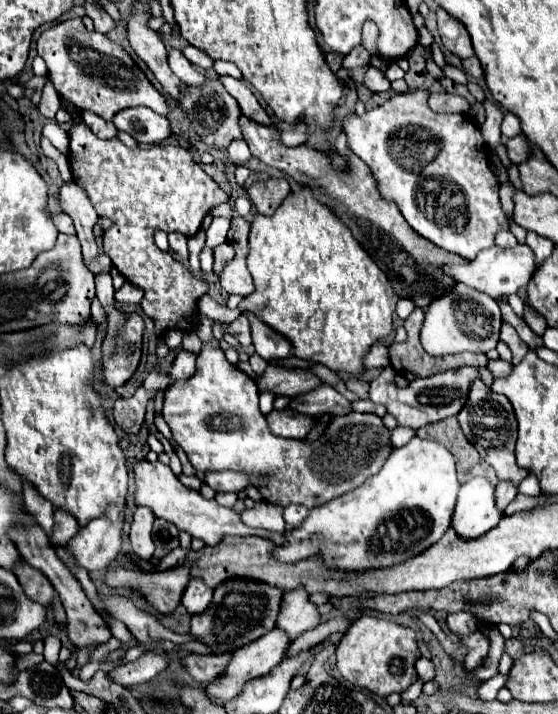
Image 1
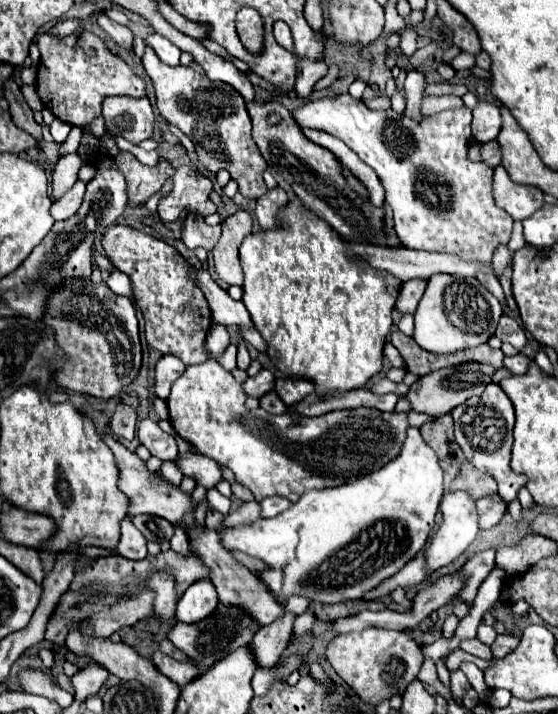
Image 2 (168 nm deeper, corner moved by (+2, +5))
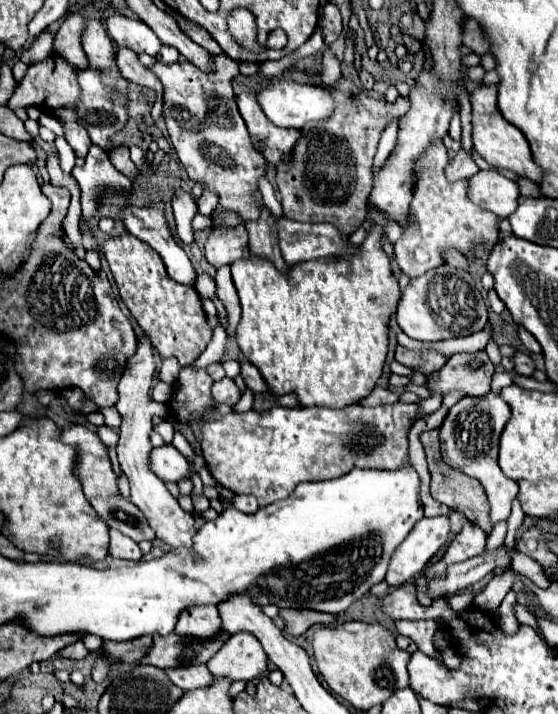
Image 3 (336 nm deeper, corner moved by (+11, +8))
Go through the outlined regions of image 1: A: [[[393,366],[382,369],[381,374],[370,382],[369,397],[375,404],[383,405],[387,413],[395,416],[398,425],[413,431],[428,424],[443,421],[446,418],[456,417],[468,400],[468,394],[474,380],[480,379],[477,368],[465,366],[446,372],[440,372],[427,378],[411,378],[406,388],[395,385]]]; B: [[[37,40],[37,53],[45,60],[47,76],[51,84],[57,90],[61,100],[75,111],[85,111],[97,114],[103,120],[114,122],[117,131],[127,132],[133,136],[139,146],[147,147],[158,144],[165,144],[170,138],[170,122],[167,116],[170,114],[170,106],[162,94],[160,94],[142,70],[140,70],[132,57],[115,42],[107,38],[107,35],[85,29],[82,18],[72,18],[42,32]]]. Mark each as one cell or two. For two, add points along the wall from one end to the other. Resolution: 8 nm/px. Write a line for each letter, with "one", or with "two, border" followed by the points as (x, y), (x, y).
A: one
B: two, border (166, 117), (148, 107), (134, 106), (119, 110), (111, 118), (112, 120)

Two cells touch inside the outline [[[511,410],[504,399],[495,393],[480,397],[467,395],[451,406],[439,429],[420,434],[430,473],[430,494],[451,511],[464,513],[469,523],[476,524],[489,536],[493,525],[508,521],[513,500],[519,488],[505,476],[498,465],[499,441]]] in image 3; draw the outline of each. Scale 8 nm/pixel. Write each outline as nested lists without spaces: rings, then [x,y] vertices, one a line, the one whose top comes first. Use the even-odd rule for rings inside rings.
[[[491,391],[480,397],[467,395],[462,398],[450,407],[444,423],[439,428],[442,459],[452,468],[480,482],[489,500],[493,525],[500,521],[508,521],[513,500],[517,499],[519,492],[516,482],[505,476],[498,465],[499,441],[510,417],[511,410],[508,404],[500,395]]]
[[[439,429],[429,430],[428,432],[423,431],[419,439],[422,446],[424,446],[426,462],[428,462],[428,470],[430,470],[430,494],[432,498],[449,506],[451,511],[464,513],[469,523],[476,524],[476,526],[479,526],[489,536],[493,529],[493,523],[490,519],[491,507],[489,506],[487,494],[482,485],[480,485],[480,482],[476,478],[472,478],[444,462],[441,456]]]

